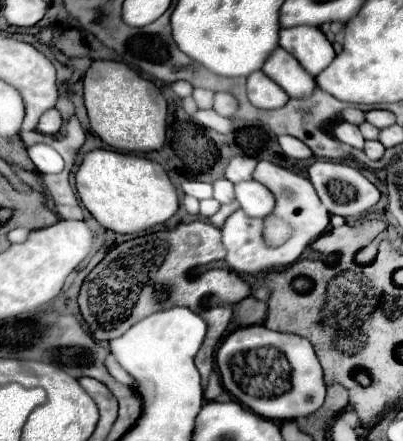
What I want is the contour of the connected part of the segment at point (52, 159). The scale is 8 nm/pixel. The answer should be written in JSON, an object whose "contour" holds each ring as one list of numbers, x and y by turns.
{"contour":[[35,144,27,150,39,174,57,174,63,170,63,158,47,144]]}

